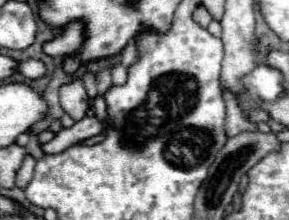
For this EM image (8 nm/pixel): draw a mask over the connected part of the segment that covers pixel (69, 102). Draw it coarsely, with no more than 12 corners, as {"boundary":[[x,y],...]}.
{"boundary":[[77,78],[59,88],[61,106],[81,120],[89,108],[89,96]]}

